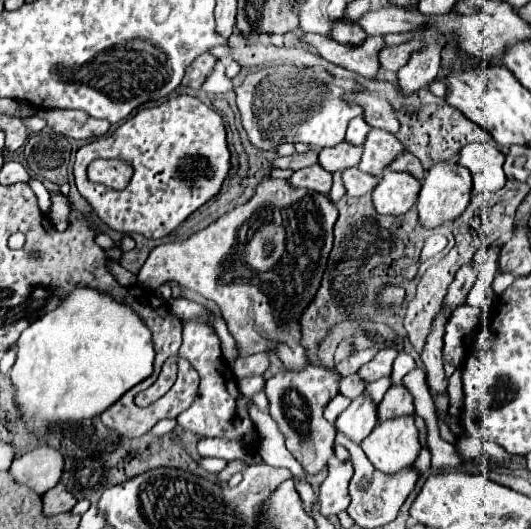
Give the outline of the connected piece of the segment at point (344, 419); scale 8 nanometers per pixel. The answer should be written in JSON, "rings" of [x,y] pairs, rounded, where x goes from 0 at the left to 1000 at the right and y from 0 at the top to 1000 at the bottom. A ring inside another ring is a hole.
{"rings":[[[685,749],[667,752],[663,764],[629,798],[633,813],[659,828],[667,839],[682,839],[682,832],[704,813],[708,802],[708,767]]]}

